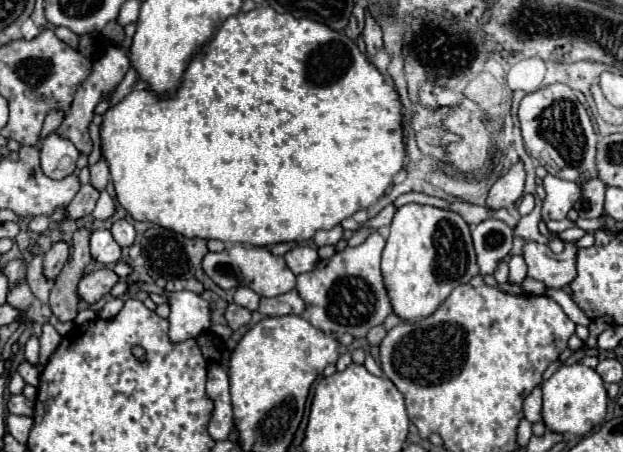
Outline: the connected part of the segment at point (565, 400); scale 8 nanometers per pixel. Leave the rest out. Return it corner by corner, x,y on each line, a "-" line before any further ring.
562,365
544,385
542,385
542,421
546,429
554,433
572,433
572,435
586,435
594,427
598,427
604,421
606,415
606,387
602,377
582,365

